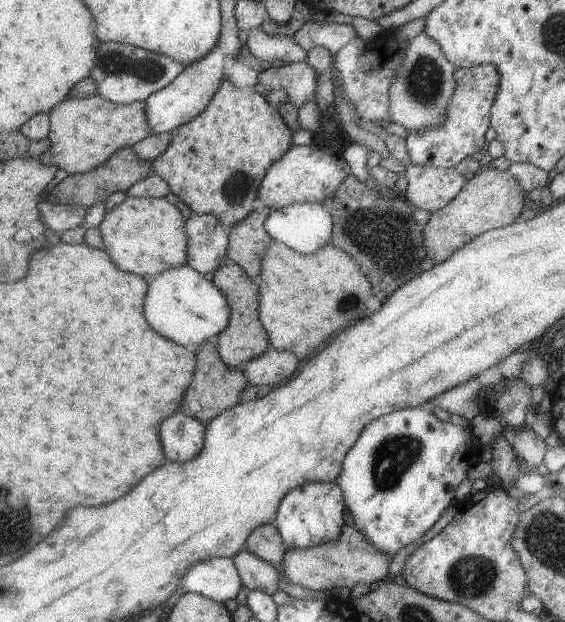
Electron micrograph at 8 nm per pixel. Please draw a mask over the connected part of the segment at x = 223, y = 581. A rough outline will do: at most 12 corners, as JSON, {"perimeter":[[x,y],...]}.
{"perimeter":[[209,557],[192,564],[173,606],[183,593],[224,603],[242,586],[234,562]]}

